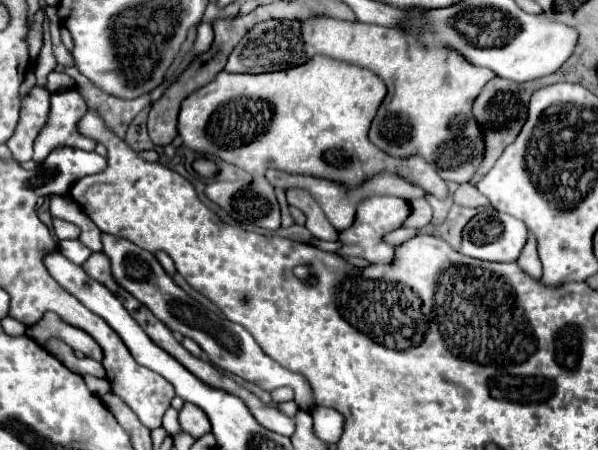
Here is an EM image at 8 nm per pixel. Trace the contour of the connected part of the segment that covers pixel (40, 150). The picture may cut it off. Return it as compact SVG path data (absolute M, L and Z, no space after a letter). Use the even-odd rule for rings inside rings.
M73 89L55 93L51 97L49 123L43 127L33 146L33 161L42 163L55 147L77 147L83 151L95 151L95 139L83 137L77 129L77 121L87 113L87 105Z

